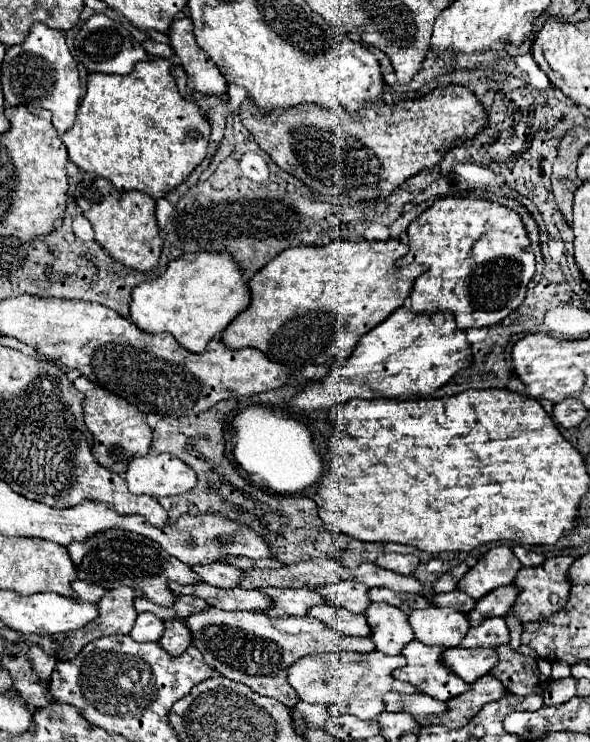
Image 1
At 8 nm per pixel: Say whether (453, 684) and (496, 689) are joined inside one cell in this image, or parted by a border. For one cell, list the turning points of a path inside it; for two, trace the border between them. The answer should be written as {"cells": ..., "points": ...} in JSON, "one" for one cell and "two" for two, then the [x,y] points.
{"cells":"two","points":[[447,702],[448,700],[453,700],[454,698],[457,698],[457,695],[462,695],[469,691],[470,684]]}

